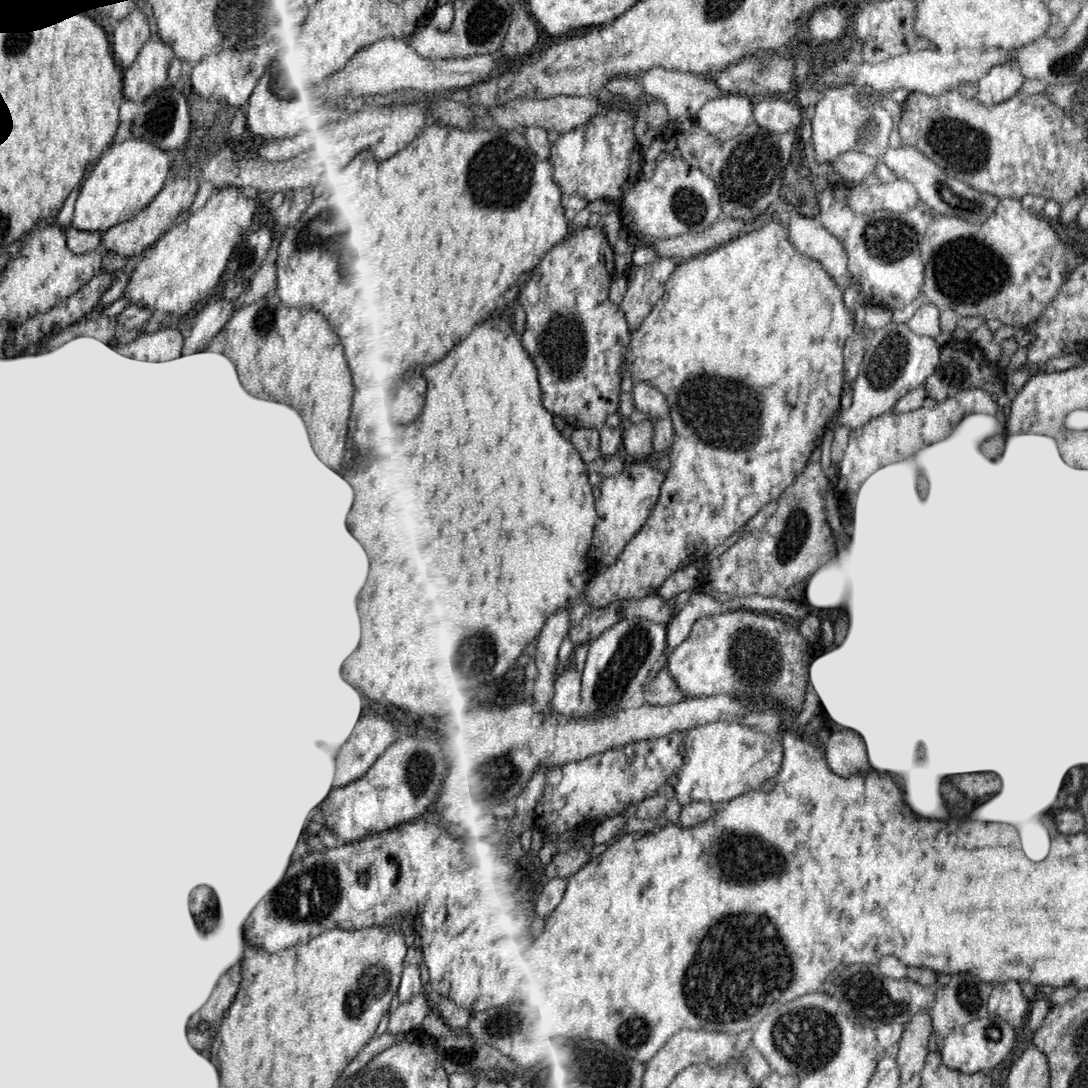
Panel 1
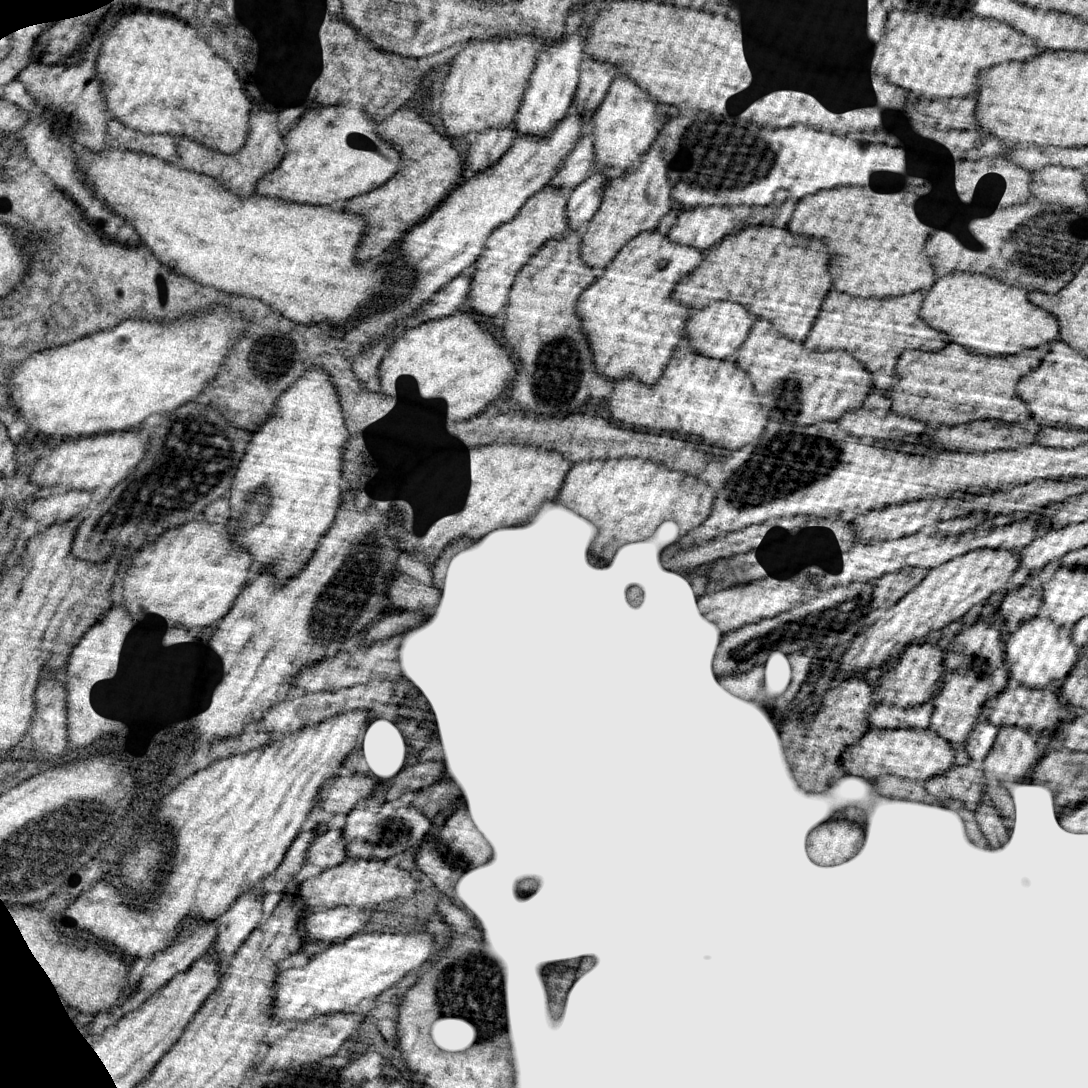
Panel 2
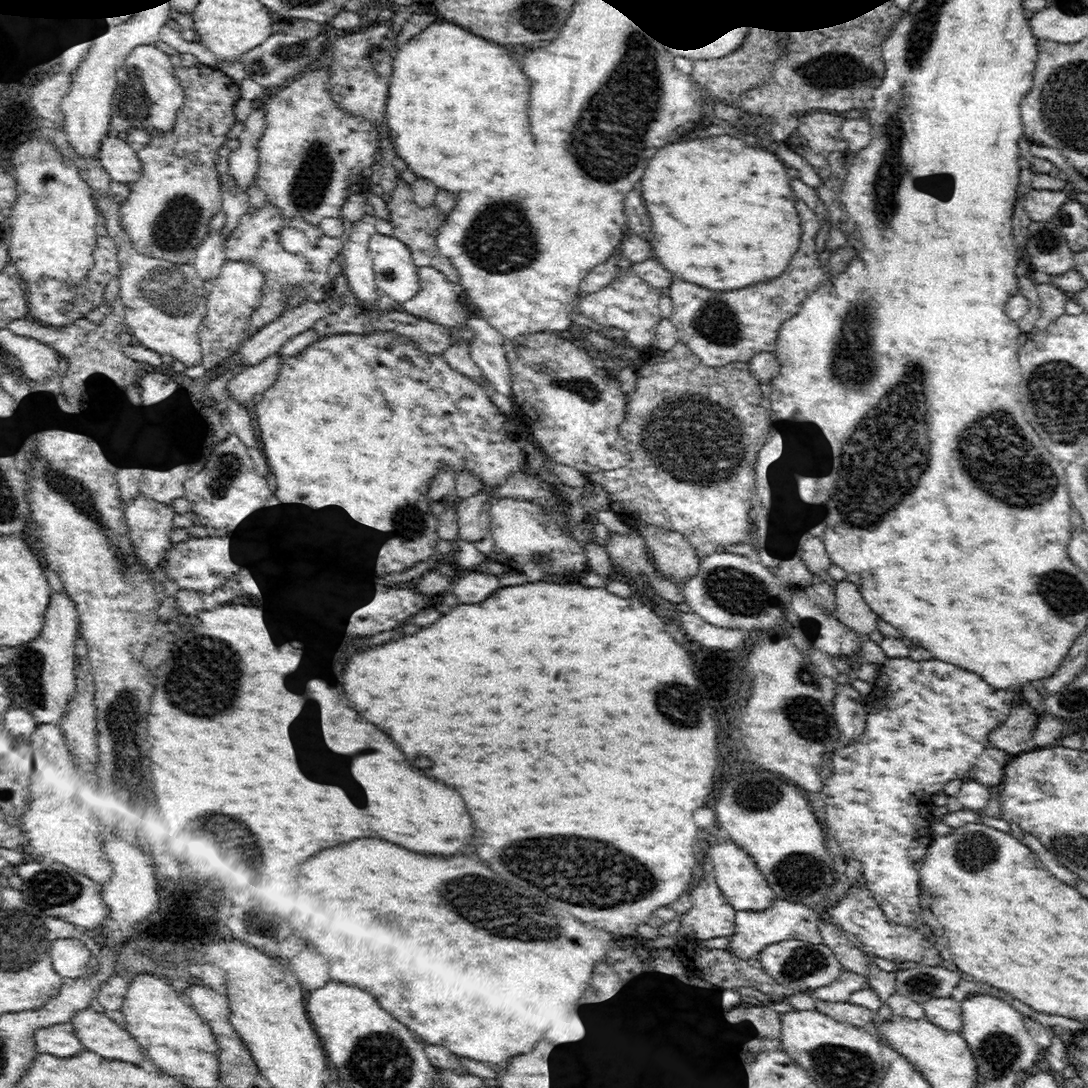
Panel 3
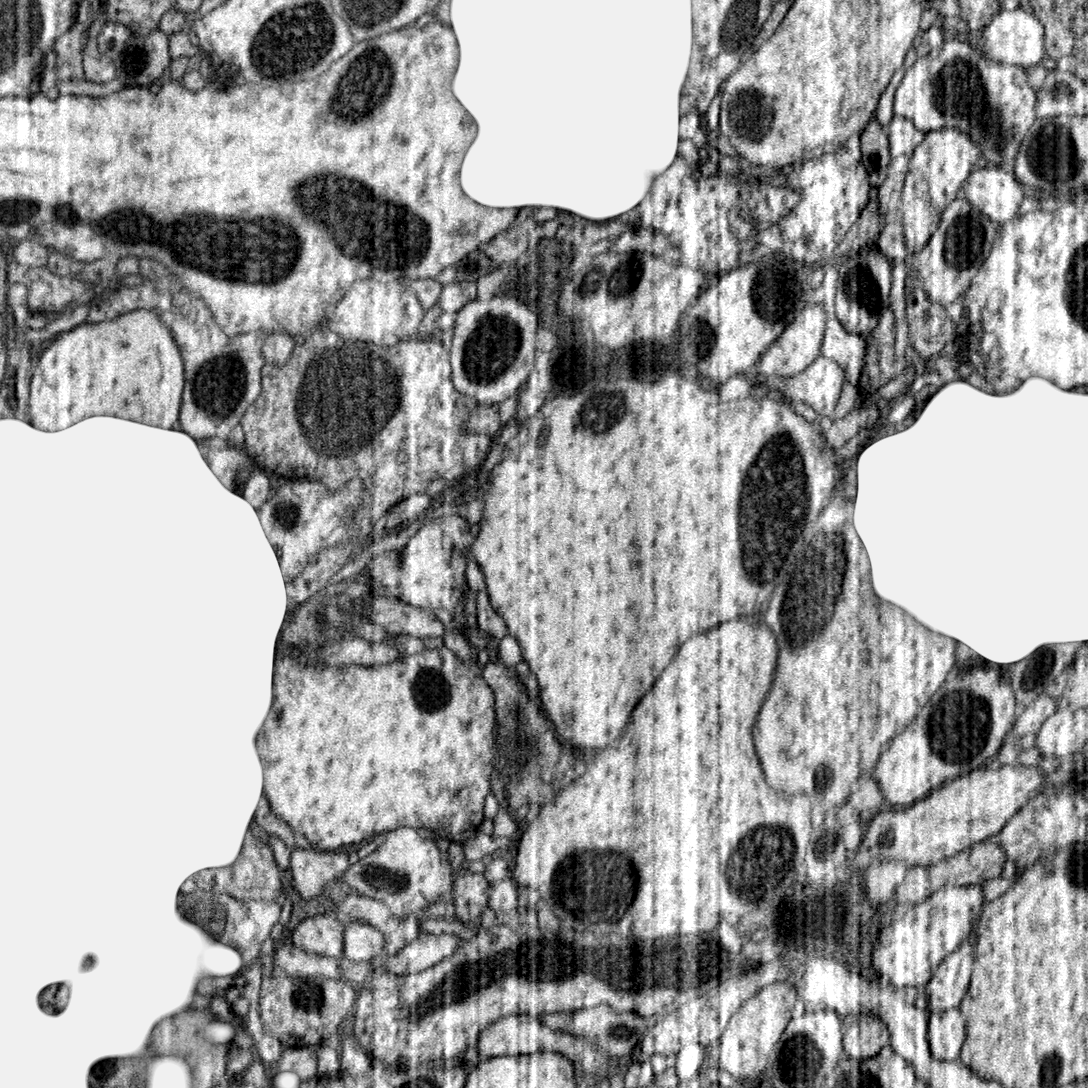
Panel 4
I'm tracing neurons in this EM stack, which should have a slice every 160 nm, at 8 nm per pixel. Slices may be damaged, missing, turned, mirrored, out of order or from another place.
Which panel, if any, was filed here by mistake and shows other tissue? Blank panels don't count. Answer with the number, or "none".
2

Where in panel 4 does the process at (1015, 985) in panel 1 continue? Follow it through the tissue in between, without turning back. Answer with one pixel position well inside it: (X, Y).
(99, 67)

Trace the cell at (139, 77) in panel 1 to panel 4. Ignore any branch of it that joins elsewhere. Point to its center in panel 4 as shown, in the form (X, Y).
(945, 991)

